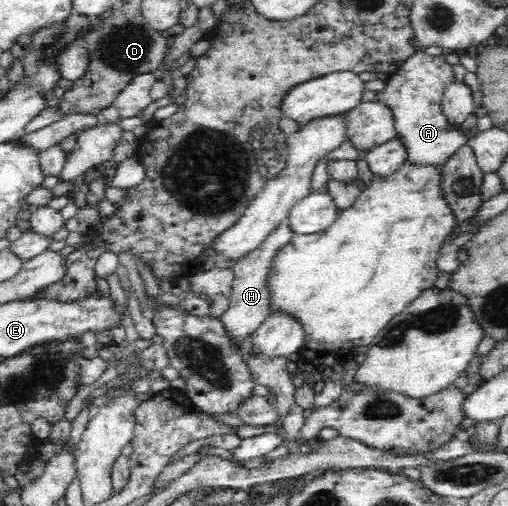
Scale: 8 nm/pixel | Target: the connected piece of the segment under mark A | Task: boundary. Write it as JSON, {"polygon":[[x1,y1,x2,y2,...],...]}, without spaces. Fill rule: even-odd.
{"polygon":[[423,51,412,55,403,67,385,77,386,88,378,93,378,99,392,107,397,134,408,142,408,158,414,162,444,164,456,151,481,135,476,123,473,128,465,128,465,125,451,123,441,111,444,87,454,79,453,67,444,61,443,55,431,57]]}

